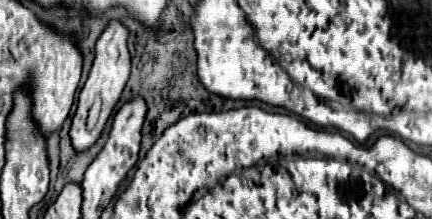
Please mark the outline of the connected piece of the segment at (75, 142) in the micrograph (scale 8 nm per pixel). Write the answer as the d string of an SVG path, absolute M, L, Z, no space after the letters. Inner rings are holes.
M110 22L108 28L102 32L98 44L96 44L96 58L92 64L92 70L88 74L88 80L84 84L84 88L80 90L80 98L78 98L78 108L76 114L72 118L72 126L70 126L70 140L72 140L72 148L82 154L86 152L90 146L96 144L96 140L100 138L112 110L116 108L122 90L128 82L130 76L130 52L128 52L128 28L122 22Z

